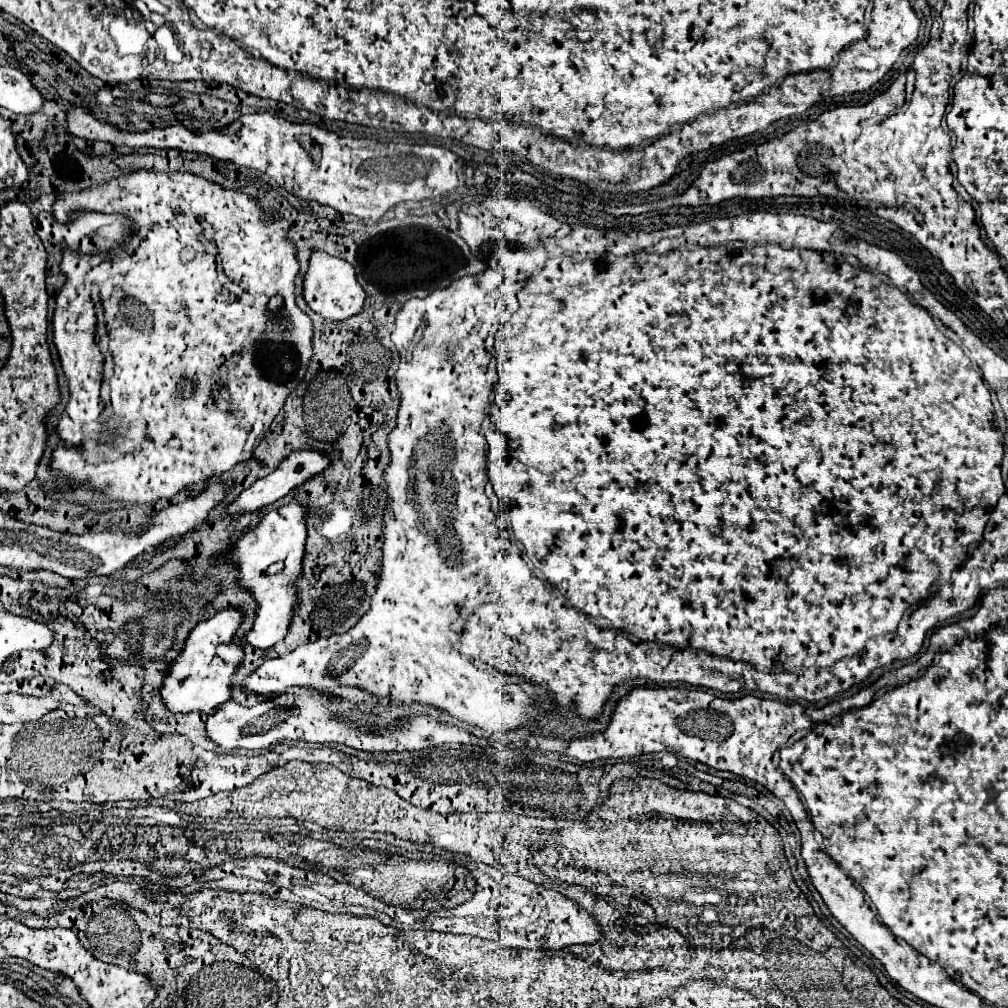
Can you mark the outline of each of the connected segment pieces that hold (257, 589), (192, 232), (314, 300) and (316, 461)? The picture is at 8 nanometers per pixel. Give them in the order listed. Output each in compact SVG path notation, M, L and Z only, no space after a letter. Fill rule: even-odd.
M290 501L270 511L248 535L236 541L232 551L234 561L240 567L240 585L250 589L258 601L258 615L252 631L246 635L246 641L258 649L272 649L276 643L284 641L288 635L288 627L292 615L296 615L296 607L300 607L298 595L298 579L302 575L302 561L306 553L306 519L308 505L300 501ZM282 563L282 573L266 573L270 565Z
M138 171L138 173L132 173L132 175L126 175L126 177L118 177L116 181L112 181L112 183L104 183L104 185L94 185L94 187L90 187L90 189L86 189L86 191L80 191L80 193L64 193L64 195L60 195L58 199L56 199L56 203L54 203L54 217L56 219L60 219L60 221L68 221L68 219L74 219L76 217L76 213L78 211L100 211L100 213L122 213L122 215L126 215L126 217L130 217L134 223L136 223L136 229L142 233L144 231L144 235L140 235L140 243L136 245L136 249L134 251L120 251L120 253L110 253L108 257L106 257L106 261L102 263L102 265L98 265L98 267L90 267L92 271L88 271L88 267L86 267L86 259L84 257L80 257L80 255L74 255L72 251L64 251L64 259L62 259L62 271L68 275L68 281L66 281L66 285L62 287L62 291L58 293L58 297L56 297L56 309L54 309L54 317L52 317L52 327L54 327L54 343L56 343L56 349L58 349L58 355L60 355L60 363L62 363L62 369L64 369L64 373L66 373L66 377L68 377L68 383L70 383L70 401L68 401L68 405L66 405L66 411L62 413L62 419L58 421L58 435L60 435L60 439L62 439L62 449L58 447L56 451L54 451L54 459L52 459L52 467L62 475L62 477L68 477L70 481L76 481L76 483L88 483L90 487L94 487L94 489L100 489L100 491L104 491L108 497L112 497L112 499L116 499L116 501L124 501L124 503L156 503L158 499L162 499L162 497L166 497L166 499L170 499L172 495L176 495L178 491L182 491L184 487L188 487L188 485L192 485L192 483L198 483L198 481L208 481L208 479L212 479L214 475L222 475L222 473L226 473L228 469L232 469L236 463L240 463L240 461L248 461L250 459L250 453L252 451L248 451L246 449L246 441L248 441L248 435L250 435L250 431L254 429L254 427L262 427L264 431L270 427L270 423L272 423L272 419L278 415L278 411L282 409L282 405L284 405L284 401L286 401L286 397L296 389L296 383L300 383L300 375L306 371L306 365L308 365L308 359L310 359L310 339L312 339L312 321L310 321L310 317L306 315L306 313L302 313L300 309L298 309L298 305L294 303L294 277L296 277L296 273L300 271L300 267L298 267L298 263L296 263L296 251L294 251L294 247L292 247L292 243L286 239L286 229L288 229L288 223L286 221L282 221L282 219L276 219L276 221L270 221L270 223L266 223L266 221L262 221L262 219L274 219L274 213L270 213L270 211L260 211L258 207L256 207L256 199L250 199L248 195L244 195L244 193L240 193L240 191L224 191L224 189L220 189L220 185L216 185L216 183L212 183L212 181L206 181L206 179L202 179L202 177L196 177L196 175L192 175L192 173L164 173L164 171ZM184 251L194 251L194 255L196 257L192 257L188 263L182 263L182 271L180 269L176 269L176 255L182 255ZM88 271L88 275L92 275L92 279L100 285L100 297L102 297L102 303L104 303L104 309L106 309L106 323L108 323L108 331L110 331L110 337L112 337L112 341L110 341L110 353L112 353L112 357L114 357L114 361L116 361L116 371L114 371L114 377L108 381L110 383L110 391L112 391L112 415L116 415L116 419L120 419L120 423L124 423L124 427L128 427L128 429L132 429L134 431L134 439L132 439L132 443L122 443L120 447L118 445L114 445L114 447L110 447L110 445L104 445L104 443L100 443L100 439L102 439L102 421L100 421L100 415L102 415L102 411L104 411L104 401L102 401L102 397L100 397L100 389L102 389L102 379L104 379L104 373L102 373L102 369L104 369L104 355L100 353L100 349L98 349L98 345L96 345L96 327L92 327L92 323L96 323L96 307L94 307L94 303L92 303L92 297L90 297L90 287L92 287L92 279L88 279L88 275L84 275ZM238 293L244 293L244 297L248 295L250 299L254 299L254 301L248 301L248 303L242 303L242 321L232 321L234 317L236 317L236 309L238 309L238 305L240 305L240 295ZM272 297L280 297L282 299L282 303L278 305L278 307L274 307L274 309L270 309L270 299ZM248 307L252 309L254 307L254 313L256 313L256 307L258 307L258 327L252 327L252 319L248 319Z
M319 250L312 251L312 255L310 255L310 269L304 277L302 287L304 287L302 295L308 303L308 307L314 313L320 313L322 317L336 319L336 321L342 321L342 319L348 319L348 317L360 313L364 297L366 297L364 289L356 281L354 267L340 257L334 257L334 255L328 255Z
M292 451L274 473L258 479L252 487L242 491L242 495L230 505L230 513L258 511L276 503L288 491L302 485L304 479L312 479L312 475L324 471L328 463L328 455L320 455L320 451Z

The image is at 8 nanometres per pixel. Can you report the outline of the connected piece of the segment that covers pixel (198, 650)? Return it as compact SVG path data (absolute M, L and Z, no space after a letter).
M228 607L192 629L182 655L174 661L170 675L162 685L162 699L172 713L214 713L218 705L232 699L232 677L238 673L244 661L244 649L236 641L242 617L244 613L240 607Z

